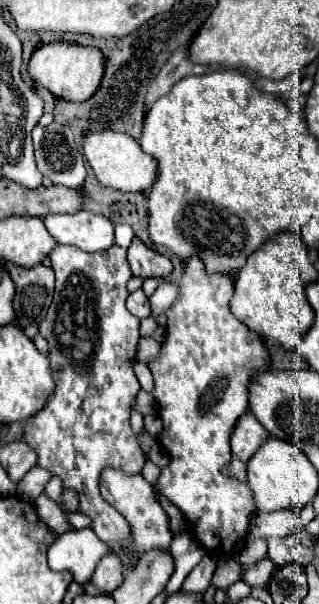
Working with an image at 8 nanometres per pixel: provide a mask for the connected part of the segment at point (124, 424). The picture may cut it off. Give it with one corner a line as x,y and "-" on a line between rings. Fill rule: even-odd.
57,244
49,258
57,286
47,318
39,324
39,334
49,344
55,390
47,404
25,420
23,440
37,452
37,466
45,468
53,476
59,476
63,490
73,490
79,494
77,512
91,518
91,530
109,546
121,546
129,538
129,526
125,518
101,498
99,476
105,468
117,468
125,474
139,474
145,462
145,456
129,426
129,404
139,392
139,382
133,372
139,344
139,320
125,308
125,300
129,296
127,282
133,276
127,262
127,248
113,244
103,252
83,252
73,246

